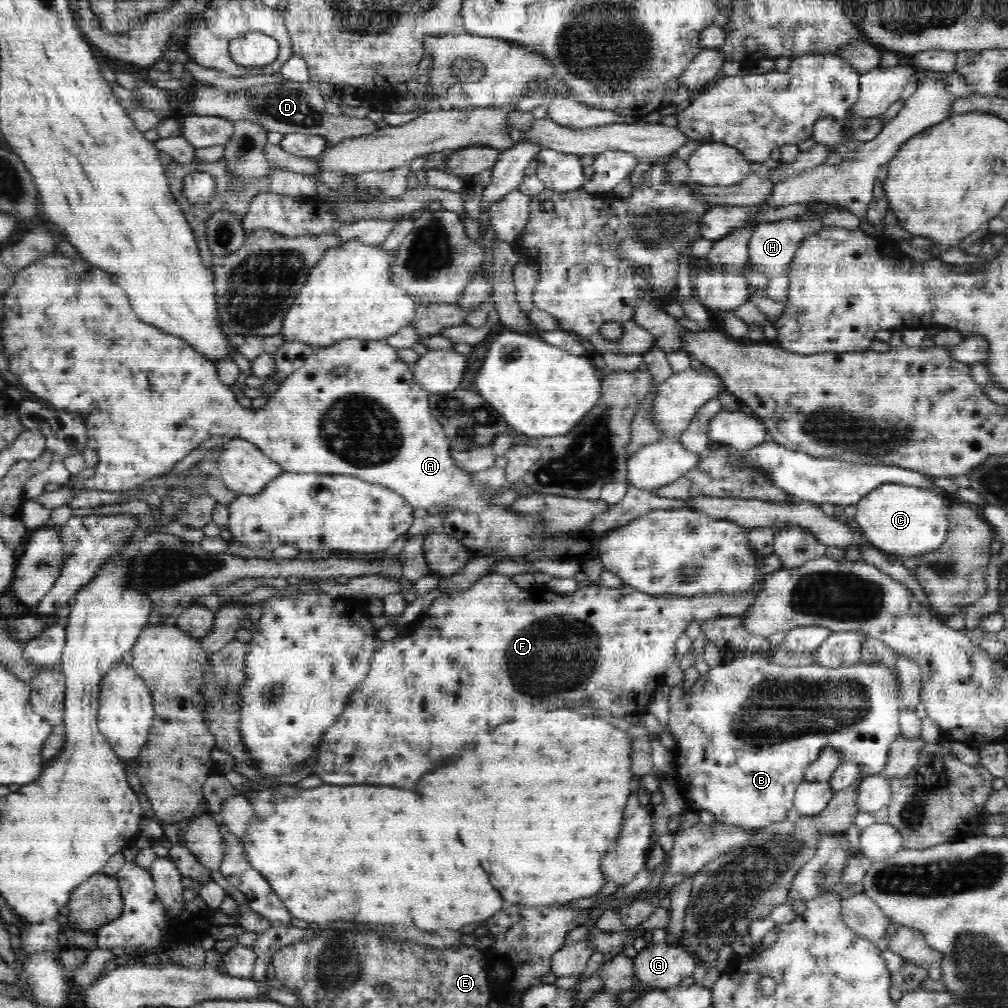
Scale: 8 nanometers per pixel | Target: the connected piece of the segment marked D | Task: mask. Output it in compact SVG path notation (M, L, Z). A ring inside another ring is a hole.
M274 82L247 89L241 89L234 92L228 92L211 85L196 84L195 91L193 92L192 102L190 102L190 112L198 116L219 116L226 120L247 120L254 124L263 126L266 130L272 132L280 132L280 134L307 134L307 135L324 135L327 142L330 144L342 142L344 138L360 138L361 135L372 134L373 131L377 130L375 117L334 117L324 109L325 100L320 95L320 91L310 85L310 83L302 82Z

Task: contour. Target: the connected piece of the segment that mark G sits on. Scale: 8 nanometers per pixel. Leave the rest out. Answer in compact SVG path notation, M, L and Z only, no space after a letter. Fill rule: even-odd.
M680 942L673 945L660 943L658 945L648 944L645 949L637 952L633 958L633 969L635 970L635 977L646 988L667 989L680 985L680 982L686 976L694 974L694 968L699 964L698 956L694 955L692 951L688 951L686 947L680 945Z

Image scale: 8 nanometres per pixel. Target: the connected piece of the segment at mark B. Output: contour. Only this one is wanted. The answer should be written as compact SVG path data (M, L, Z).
M744 651L742 656L734 658L729 663L714 666L704 676L700 676L689 691L684 692L684 697L680 702L674 703L670 708L669 728L676 742L675 751L677 754L674 759L674 772L679 774L678 785L689 803L689 808L696 812L710 810L716 820L720 821L720 824L731 826L731 828L762 829L771 823L780 822L786 819L788 810L792 808L793 798L798 786L804 781L803 774L807 766L820 756L820 752L826 746L838 747L842 760L853 760L855 763L869 766L874 774L883 774L887 766L888 751L892 742L900 734L899 715L902 710L900 692L899 676L884 662L874 662L874 664L858 662L852 666L834 668L820 667L820 665L814 664L782 667L770 663L767 656L760 652Z

